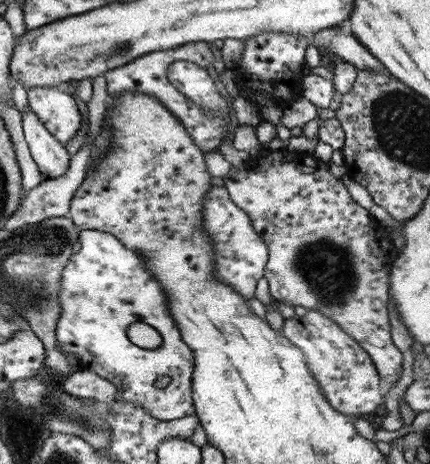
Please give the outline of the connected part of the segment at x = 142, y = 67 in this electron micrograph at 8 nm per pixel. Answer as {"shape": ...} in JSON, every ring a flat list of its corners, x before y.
{"shape":[[188,42,170,50,150,52,104,73,107,95,113,98,124,95,124,92,142,92,142,94,156,98,184,126,184,130,188,132,196,148,202,153,210,152,216,148,220,138,224,136,224,132,228,128,226,121,222,121,220,117,210,117,196,103,192,103,187,97,184,97,167,80,166,69,173,61,189,61,206,69,213,60,214,56,206,42]]}

